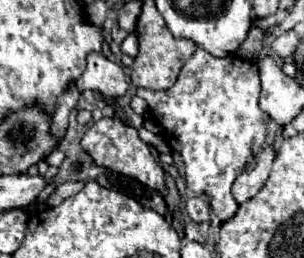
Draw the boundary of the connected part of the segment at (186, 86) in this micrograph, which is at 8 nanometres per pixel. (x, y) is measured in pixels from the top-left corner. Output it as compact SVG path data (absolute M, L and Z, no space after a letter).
M197 48L183 64L177 82L169 90L155 92L137 88L137 96L147 102L165 134L179 142L187 188L195 194L207 194L211 198L211 210L221 220L229 220L239 208L231 194L233 180L247 168L253 156L274 143L280 128L270 117L265 126L265 113L259 108L259 90L261 84L255 64L231 56L215 58L203 48Z

